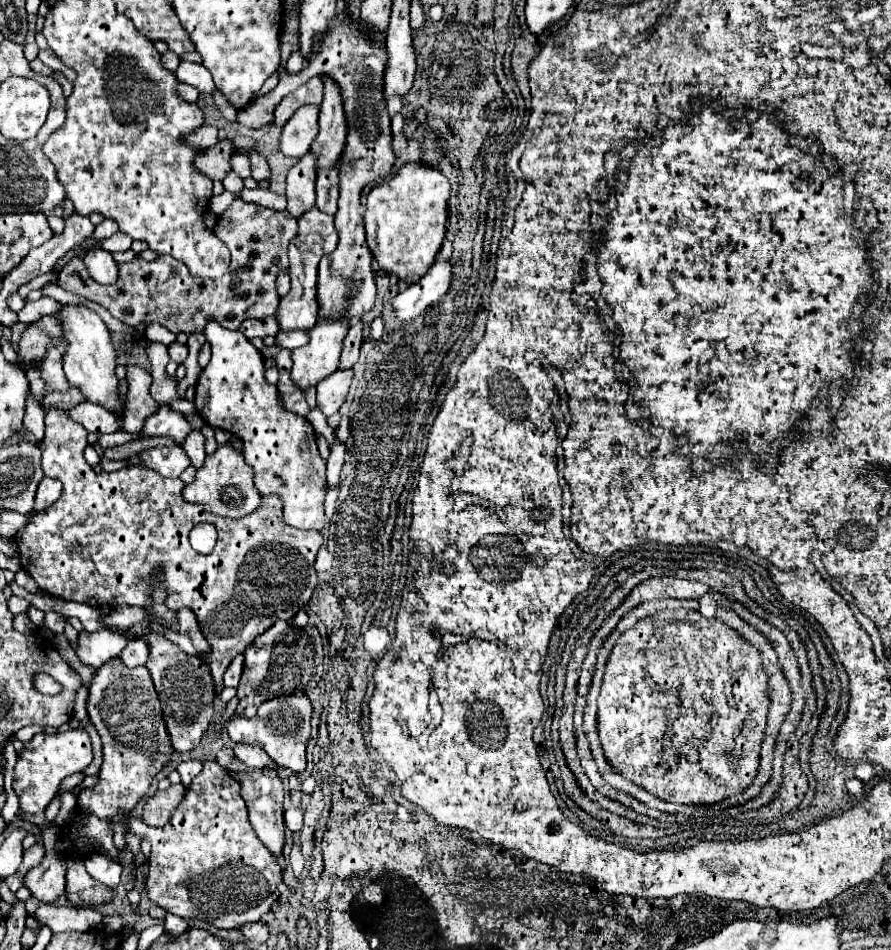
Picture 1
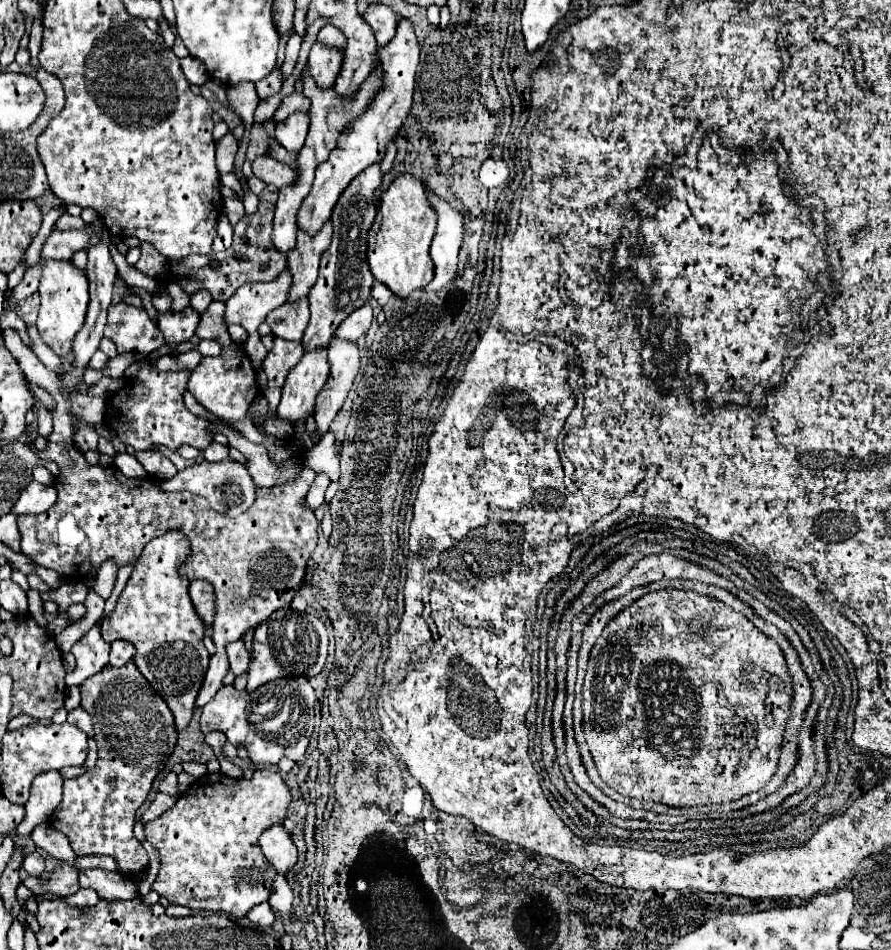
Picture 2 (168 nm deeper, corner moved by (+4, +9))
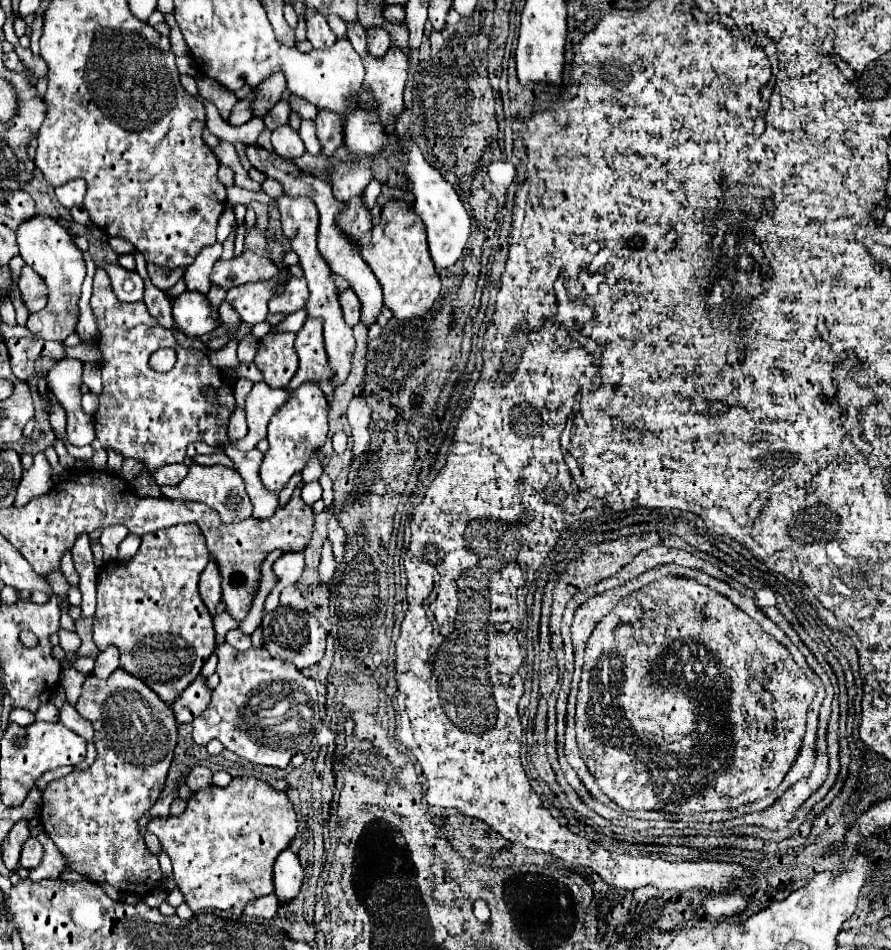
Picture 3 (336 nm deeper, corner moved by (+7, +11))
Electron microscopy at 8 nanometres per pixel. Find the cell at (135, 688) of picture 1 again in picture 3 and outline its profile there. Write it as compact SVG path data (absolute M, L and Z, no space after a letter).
M116 669L108 679L88 675L82 685L76 711L94 725L96 761L86 771L72 771L48 785L42 797L40 823L56 847L66 855L74 871L88 875L92 881L106 881L122 893L148 895L160 881L158 857L148 851L138 829L138 819L150 809L164 789L166 773L172 763L176 747L176 717L174 711L160 701L160 697L140 679L124 669Z

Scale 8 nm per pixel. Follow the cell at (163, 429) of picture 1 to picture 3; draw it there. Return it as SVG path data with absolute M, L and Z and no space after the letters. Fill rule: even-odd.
M96 269L92 311L98 321L100 351L102 351L102 383L100 407L94 415L96 437L104 449L116 449L124 457L144 461L148 473L160 465L182 463L186 447L194 441L208 445L230 443L226 437L228 419L234 411L234 395L228 393L228 409L208 405L200 397L198 377L206 377L206 385L220 385L220 369L212 367L204 351L182 349L176 345L174 333L164 329L156 319L150 317L142 301L122 303L116 299L110 287L110 277L104 269ZM174 347L176 365L168 373L158 373L148 365L154 351Z

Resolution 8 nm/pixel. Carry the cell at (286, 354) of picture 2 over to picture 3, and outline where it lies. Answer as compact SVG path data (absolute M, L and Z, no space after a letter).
M268 333L254 357L256 367L272 389L284 389L298 369L294 337L294 333Z

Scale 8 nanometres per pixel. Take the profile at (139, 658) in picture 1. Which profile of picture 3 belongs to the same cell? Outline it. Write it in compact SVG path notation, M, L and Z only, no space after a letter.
M110 645L106 647L106 651L98 653L94 675L100 679L106 679L118 665L120 665L120 651L116 649L116 645Z

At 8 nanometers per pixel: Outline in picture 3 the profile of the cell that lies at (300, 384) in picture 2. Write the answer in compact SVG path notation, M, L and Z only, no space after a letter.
M308 381L292 389L282 409L278 409L268 423L270 449L264 455L264 463L260 469L262 483L270 491L280 491L294 473L304 469L310 453L322 447L326 433L328 433L328 403L320 385Z

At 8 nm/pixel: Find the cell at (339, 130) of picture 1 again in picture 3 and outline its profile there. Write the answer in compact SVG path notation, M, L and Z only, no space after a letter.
M308 13L306 25L308 25L308 41L312 43L314 49L324 49L334 45L336 35L328 27L326 17L320 17L320 13Z

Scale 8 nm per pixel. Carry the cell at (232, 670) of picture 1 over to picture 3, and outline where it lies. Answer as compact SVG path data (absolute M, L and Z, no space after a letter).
M232 629L232 631L228 631L226 633L226 643L228 645L232 645L234 649L238 649L238 651L246 651L246 649L250 649L250 637L248 635L244 635L240 629Z

